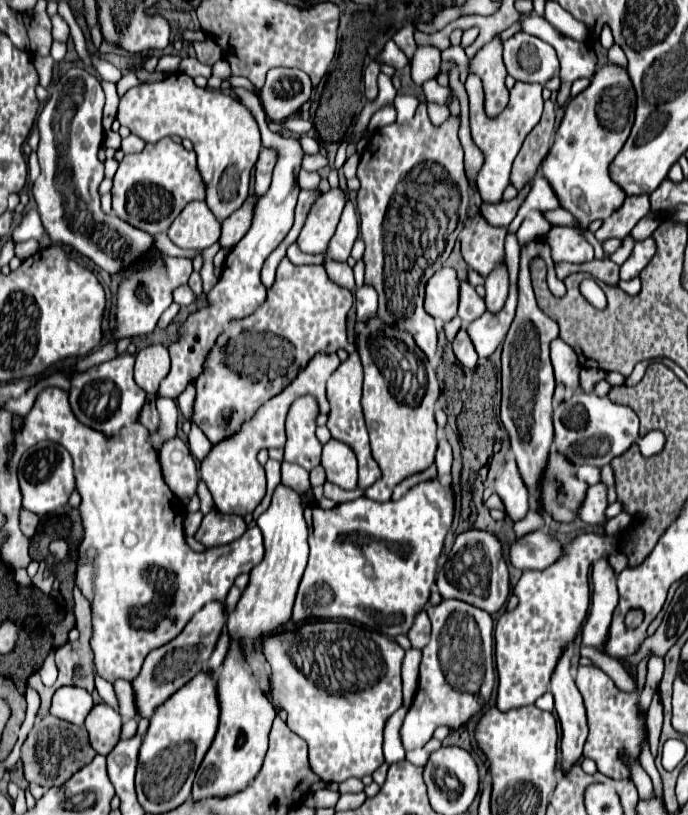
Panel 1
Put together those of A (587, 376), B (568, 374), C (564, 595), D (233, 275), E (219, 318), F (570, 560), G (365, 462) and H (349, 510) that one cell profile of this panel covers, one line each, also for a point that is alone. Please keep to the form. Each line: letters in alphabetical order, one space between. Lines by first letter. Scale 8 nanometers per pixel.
A
B
C F
D E
G
H

